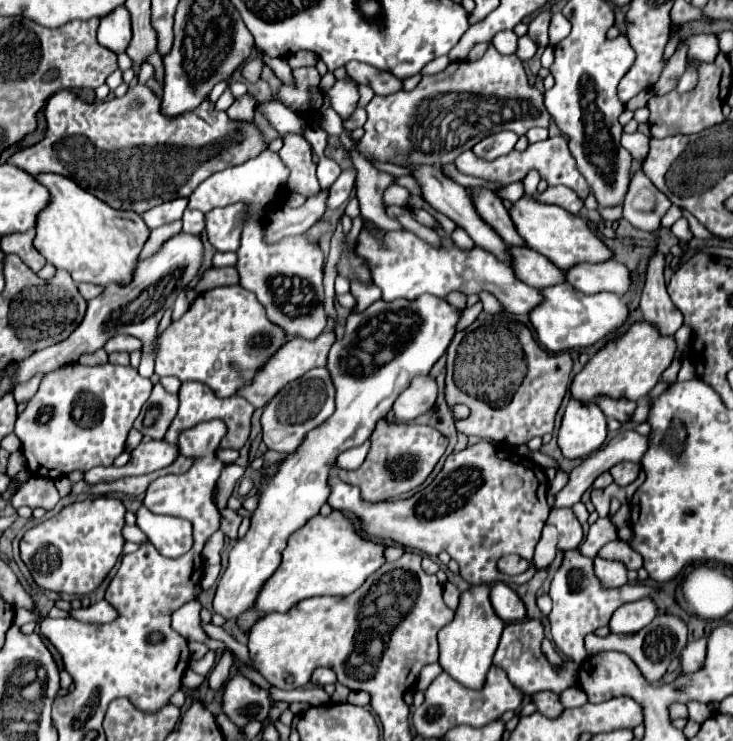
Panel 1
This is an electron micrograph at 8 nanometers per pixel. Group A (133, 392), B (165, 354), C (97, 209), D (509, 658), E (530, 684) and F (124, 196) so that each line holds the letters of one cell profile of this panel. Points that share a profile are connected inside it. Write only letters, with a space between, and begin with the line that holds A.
A
B
C
D E
F

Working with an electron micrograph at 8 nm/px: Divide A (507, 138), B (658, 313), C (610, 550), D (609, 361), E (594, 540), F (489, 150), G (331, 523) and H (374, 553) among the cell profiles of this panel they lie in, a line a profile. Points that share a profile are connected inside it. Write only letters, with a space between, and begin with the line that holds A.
A F
B
C
D
E
G H

